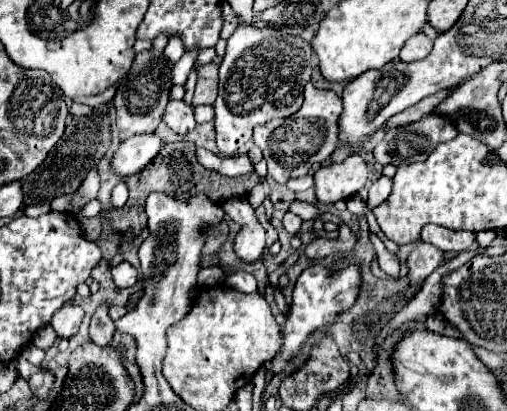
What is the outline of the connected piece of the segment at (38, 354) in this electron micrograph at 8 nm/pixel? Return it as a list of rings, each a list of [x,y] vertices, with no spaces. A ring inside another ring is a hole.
[[[29,345],[23,349],[22,356],[30,363],[39,366],[45,357],[45,352],[34,345]]]

